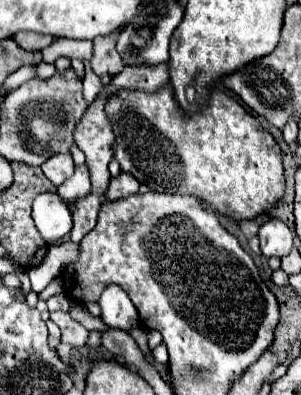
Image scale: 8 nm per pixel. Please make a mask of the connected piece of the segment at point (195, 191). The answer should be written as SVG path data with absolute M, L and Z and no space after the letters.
M169 85L151 95L119 91L107 101L107 117L117 137L115 159L121 171L131 173L151 191L193 195L237 223L267 213L285 195L279 145L239 101L221 89L211 91L207 109L193 115L179 111Z

